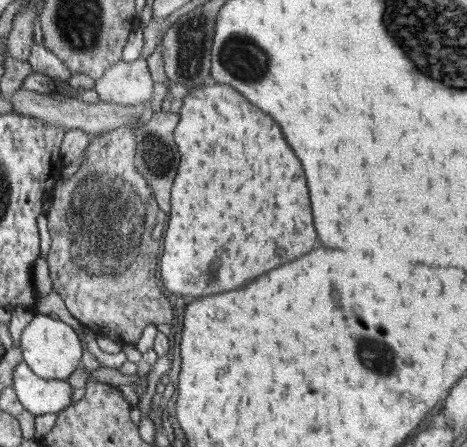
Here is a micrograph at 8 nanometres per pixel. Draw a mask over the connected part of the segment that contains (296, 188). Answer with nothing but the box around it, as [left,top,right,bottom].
[160,81,318,296]

